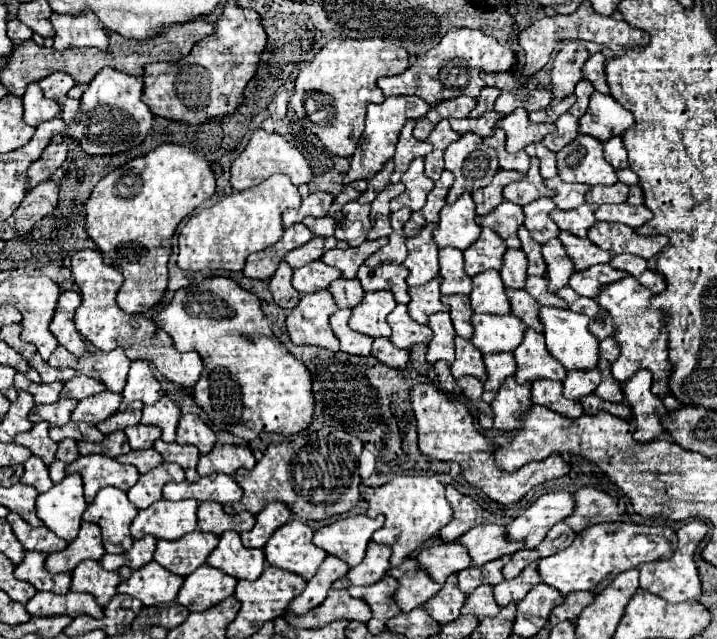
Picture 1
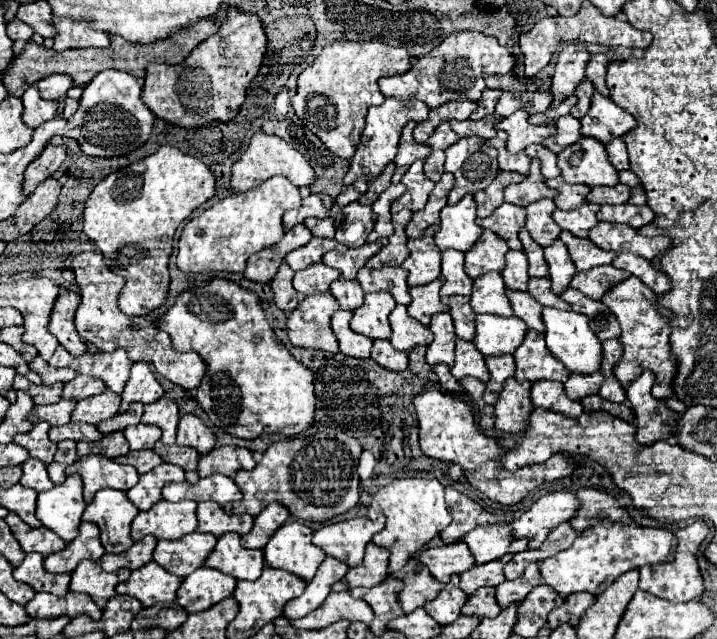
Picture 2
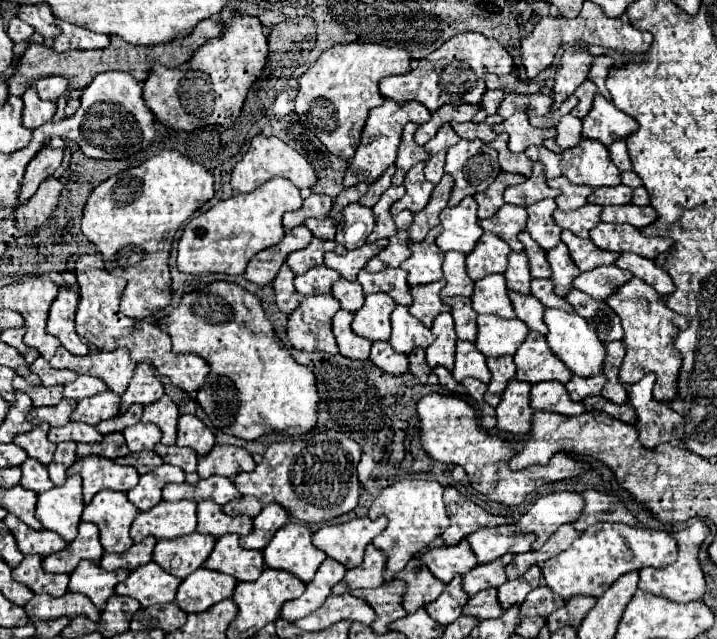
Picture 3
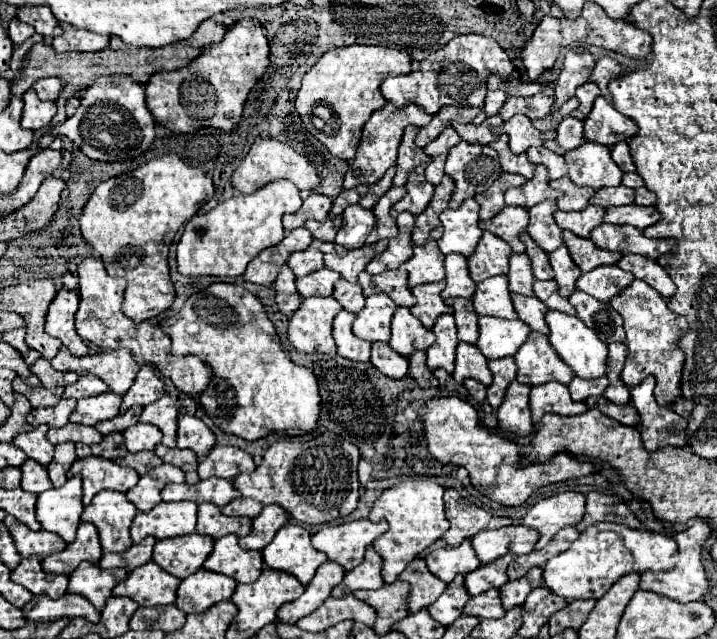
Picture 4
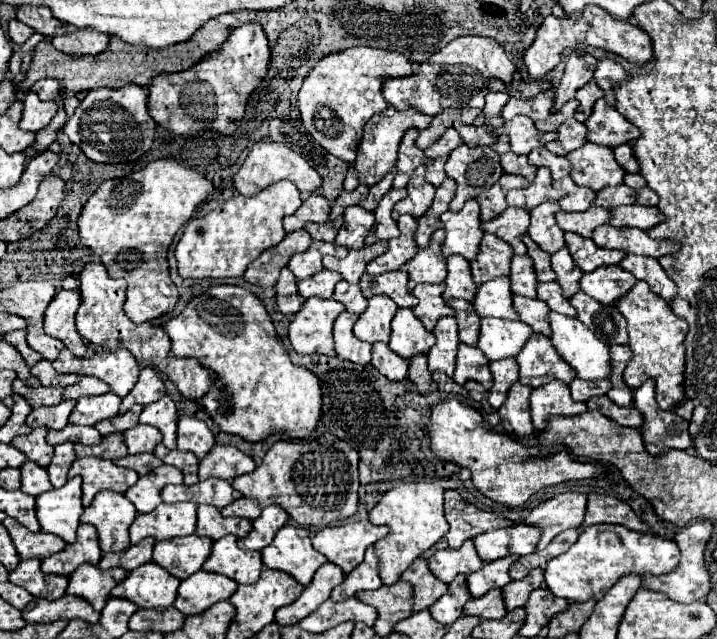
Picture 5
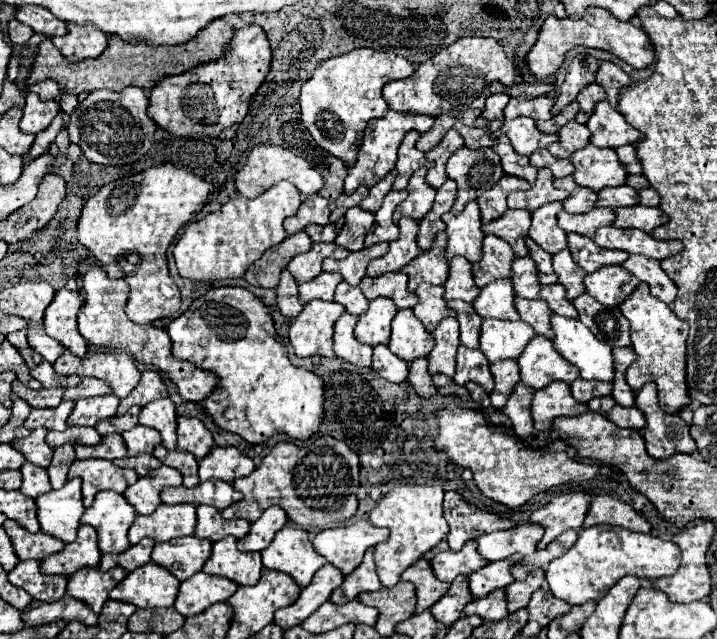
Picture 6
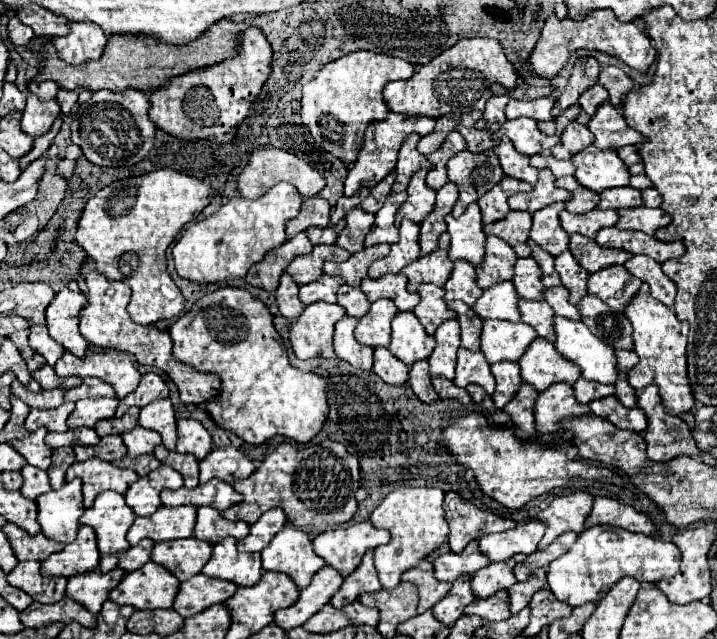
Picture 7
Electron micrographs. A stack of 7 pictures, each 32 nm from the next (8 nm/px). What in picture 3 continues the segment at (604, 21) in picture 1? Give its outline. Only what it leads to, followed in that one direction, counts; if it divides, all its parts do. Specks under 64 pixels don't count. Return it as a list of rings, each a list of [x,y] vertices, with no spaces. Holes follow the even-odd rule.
[[[584,2],[584,8],[578,18],[542,18],[532,34],[522,40],[522,64],[526,68],[528,78],[536,78],[538,72],[548,68],[554,62],[554,56],[560,46],[564,44],[596,44],[604,48],[612,48],[618,52],[628,52],[628,54],[646,54],[650,44],[652,44],[652,34],[642,32],[634,28],[630,22],[622,18],[608,18],[600,6],[592,2]]]

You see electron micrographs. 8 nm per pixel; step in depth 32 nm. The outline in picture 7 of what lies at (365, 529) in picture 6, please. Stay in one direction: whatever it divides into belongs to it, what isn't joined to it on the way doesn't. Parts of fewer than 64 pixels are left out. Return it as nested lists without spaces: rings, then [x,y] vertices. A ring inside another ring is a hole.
[[[356,522],[348,528],[326,530],[314,538],[314,552],[342,576],[352,574],[366,550],[388,544],[390,532],[378,530],[370,522]]]

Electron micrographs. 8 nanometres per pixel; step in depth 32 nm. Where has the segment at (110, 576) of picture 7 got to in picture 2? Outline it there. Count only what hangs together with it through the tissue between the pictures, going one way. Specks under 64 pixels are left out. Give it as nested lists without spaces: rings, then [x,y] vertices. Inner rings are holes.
[[[84,560],[78,564],[76,572],[72,572],[70,590],[88,594],[98,608],[104,608],[106,602],[116,596],[116,584],[124,582],[130,576],[130,570],[122,568],[116,572],[104,572],[98,562]]]

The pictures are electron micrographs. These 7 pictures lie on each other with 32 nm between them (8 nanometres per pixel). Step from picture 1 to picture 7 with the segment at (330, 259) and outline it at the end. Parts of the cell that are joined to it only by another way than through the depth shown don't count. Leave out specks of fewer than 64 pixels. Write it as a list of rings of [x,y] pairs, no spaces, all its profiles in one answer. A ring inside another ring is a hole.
[[[378,244],[372,248],[364,248],[362,252],[352,254],[346,262],[336,264],[336,262],[326,262],[324,264],[324,274],[330,276],[342,276],[348,286],[360,286],[360,282],[368,276],[368,268],[374,260],[380,260],[388,256],[390,246],[388,244]]]

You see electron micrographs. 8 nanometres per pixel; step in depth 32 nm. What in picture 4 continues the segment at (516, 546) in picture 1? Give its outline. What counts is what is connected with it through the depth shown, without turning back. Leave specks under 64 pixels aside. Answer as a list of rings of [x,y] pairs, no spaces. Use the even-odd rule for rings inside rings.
[[[506,526],[498,530],[484,530],[472,536],[472,546],[482,564],[488,564],[504,554],[528,554],[534,550],[540,534],[534,528],[524,526]]]

